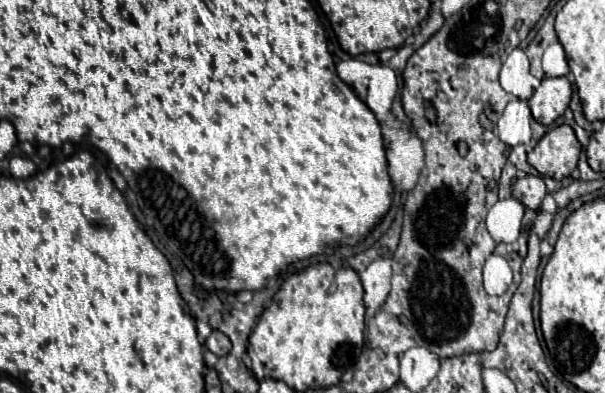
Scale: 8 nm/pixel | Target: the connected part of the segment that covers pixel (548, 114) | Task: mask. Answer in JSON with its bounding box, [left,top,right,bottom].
[528,78,572,126]

